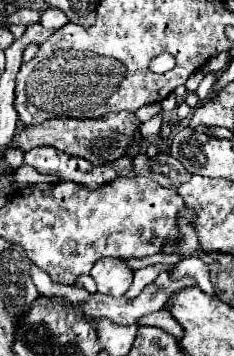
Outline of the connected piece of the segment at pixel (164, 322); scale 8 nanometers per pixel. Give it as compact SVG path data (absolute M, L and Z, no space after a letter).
M153 312L153 314L149 314L149 316L143 316L141 320L139 320L139 324L151 324L151 326L157 326L157 328L163 328L165 332L169 332L171 336L175 336L177 340L181 340L183 336L183 328L179 326L179 322L175 322L169 314L165 314L165 312Z

